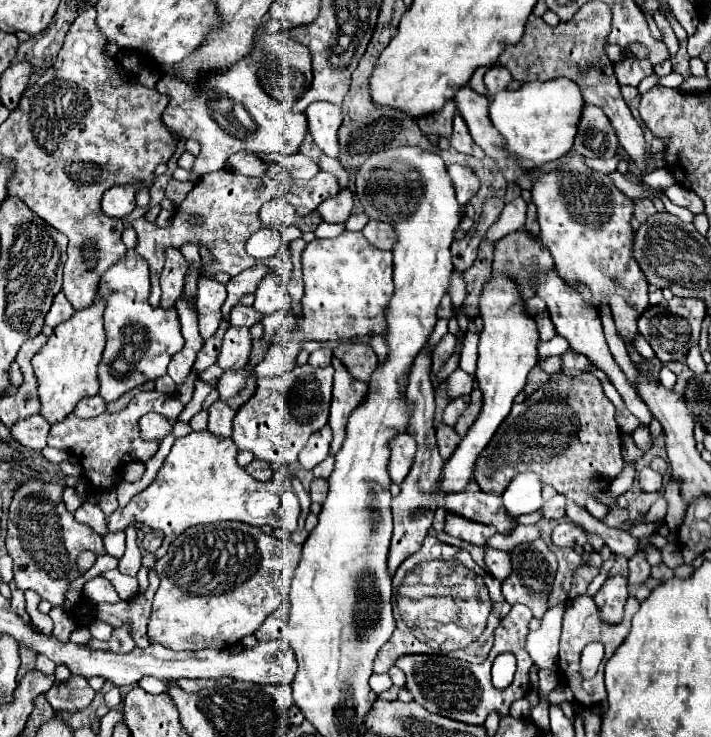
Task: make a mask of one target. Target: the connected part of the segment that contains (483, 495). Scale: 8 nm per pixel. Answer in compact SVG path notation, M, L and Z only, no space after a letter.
M475 482L469 492L461 492L461 496L449 496L443 506L451 514L463 516L467 520L479 524L493 524L501 534L509 534L513 530L511 516L505 512L501 496L493 492L483 492Z

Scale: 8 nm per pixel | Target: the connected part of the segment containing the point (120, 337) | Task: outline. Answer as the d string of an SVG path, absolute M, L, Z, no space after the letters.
M129 250L125 260L117 262L111 270L105 272L105 276L101 276L97 296L103 296L107 302L107 346L99 368L99 396L103 396L105 402L117 400L121 394L145 384L147 380L157 380L159 376L165 376L167 364L171 362L173 354L177 354L185 344L177 310L153 308L149 304L149 290L149 268L135 250Z

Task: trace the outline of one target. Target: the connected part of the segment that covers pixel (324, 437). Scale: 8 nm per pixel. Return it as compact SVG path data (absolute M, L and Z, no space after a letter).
M323 426L321 430L313 432L313 436L305 444L305 448L299 452L299 464L305 470L313 470L317 464L321 464L329 456L331 438L333 438L333 434L331 434L329 426Z

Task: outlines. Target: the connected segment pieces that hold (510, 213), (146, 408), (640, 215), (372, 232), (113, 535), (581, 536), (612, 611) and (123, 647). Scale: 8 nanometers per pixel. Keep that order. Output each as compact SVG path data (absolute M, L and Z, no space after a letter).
M521 196L511 200L509 204L505 204L505 208L499 214L499 218L495 220L495 224L487 230L487 240L497 242L503 236L521 230L525 226L525 210L527 210L527 204Z
M157 390L139 392L129 402L129 406L117 414L103 412L89 420L81 420L75 414L69 414L63 422L57 422L51 426L47 444L53 448L63 448L67 452L73 452L85 468L91 468L97 474L113 476L125 464L145 462L145 460L149 460L149 456L153 456L153 452L155 452L153 444L145 444L145 440L141 440L141 436L139 436L138 420L147 412L165 412L165 416L169 416L169 420L177 420L177 416L183 412L183 404L173 394L167 396Z
M647 198L643 200L633 200L633 202L635 202L635 212L633 212L633 216L637 218L637 222L643 222L645 216L651 216L651 214L655 212L653 202L647 200Z
M369 220L363 228L363 236L379 250L391 250L395 244L395 230L379 220Z
M109 532L105 538L103 538L103 544L105 544L105 550L107 554L115 556L115 558L121 558L123 552L125 552L125 532Z
M571 522L557 524L557 528L551 534L551 540L557 546L571 546L571 548L575 548L575 546L583 548L585 544L589 544L589 538L587 538L585 530L581 530L579 526L575 526Z
M623 576L605 580L605 584L601 586L601 590L595 596L599 618L611 626L619 624L623 618L625 600L627 600L627 580Z
M115 628L109 642L99 642L99 640L91 638L87 646L91 650L109 650L109 652L131 652L131 650L135 650L135 642L129 636L127 628Z

